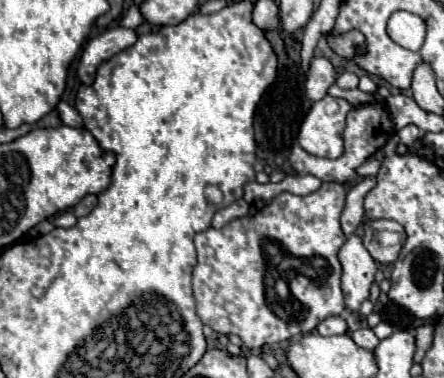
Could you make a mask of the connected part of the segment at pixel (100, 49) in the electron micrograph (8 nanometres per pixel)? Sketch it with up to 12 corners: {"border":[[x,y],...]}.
{"border":[[111,27],[93,37],[79,59],[77,77],[95,81],[103,61],[131,47],[133,29]]}

